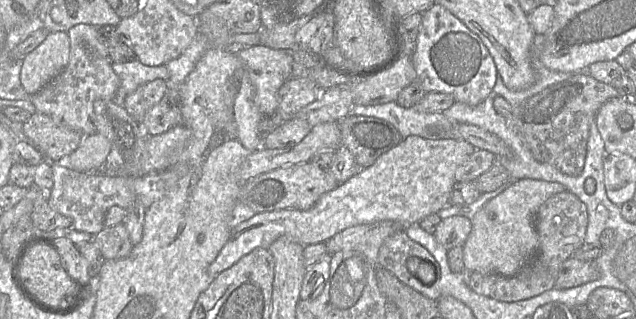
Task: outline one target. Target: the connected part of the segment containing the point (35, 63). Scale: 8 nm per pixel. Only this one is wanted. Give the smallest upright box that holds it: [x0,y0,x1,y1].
[20,32,70,95]

